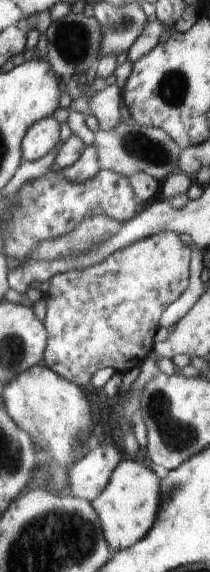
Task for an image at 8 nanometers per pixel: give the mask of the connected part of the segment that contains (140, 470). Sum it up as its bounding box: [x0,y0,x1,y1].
[91,459,161,553]

